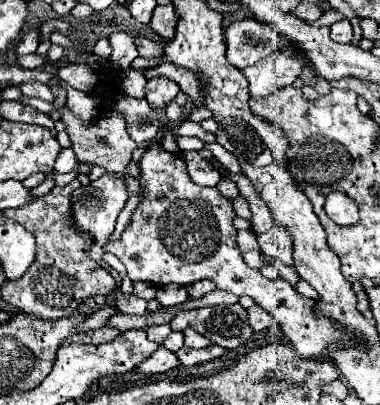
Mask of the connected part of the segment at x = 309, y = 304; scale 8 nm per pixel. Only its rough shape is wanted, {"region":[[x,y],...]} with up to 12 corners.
{"region":[[149,145],[107,253],[133,283],[209,279],[273,313],[303,359],[355,347],[313,299],[243,261],[235,211]]}

